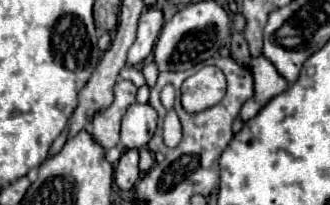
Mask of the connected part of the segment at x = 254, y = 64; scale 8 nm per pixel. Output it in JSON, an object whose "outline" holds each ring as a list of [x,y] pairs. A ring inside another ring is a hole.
{"outline":[[[263,54],[257,58],[251,58],[249,68],[255,78],[255,94],[241,108],[243,120],[253,118],[273,96],[285,92],[289,86],[289,82],[277,72],[277,68]]]}

